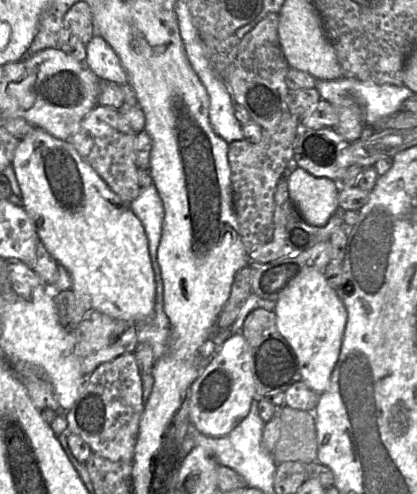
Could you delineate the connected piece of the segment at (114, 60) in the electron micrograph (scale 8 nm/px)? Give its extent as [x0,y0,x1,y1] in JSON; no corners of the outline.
[85,35,128,85]

